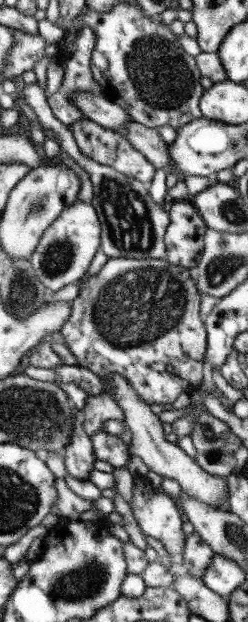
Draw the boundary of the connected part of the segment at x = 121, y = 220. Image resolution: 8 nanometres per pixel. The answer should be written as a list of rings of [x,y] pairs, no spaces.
[[[29,84],[22,89],[24,101],[32,108],[40,123],[51,129],[57,135],[63,151],[90,176],[93,185],[92,204],[98,210],[102,220],[102,251],[108,258],[129,257],[140,260],[165,259],[165,227],[167,227],[167,211],[163,211],[152,197],[147,195],[147,189],[138,179],[115,170],[113,167],[101,165],[86,155],[77,147],[77,141],[69,126],[65,125],[54,114],[48,102],[48,95],[38,84]]]

